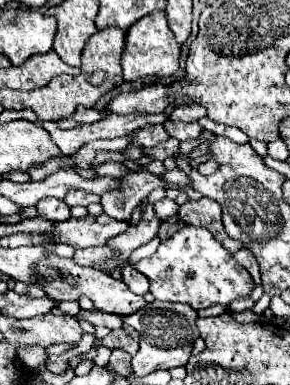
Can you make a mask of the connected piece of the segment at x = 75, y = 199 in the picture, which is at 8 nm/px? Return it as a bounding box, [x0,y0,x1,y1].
[64,191,100,207]

